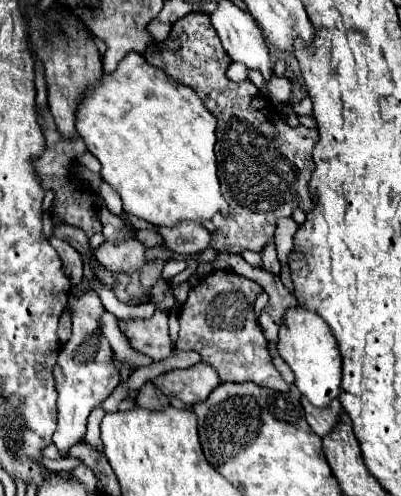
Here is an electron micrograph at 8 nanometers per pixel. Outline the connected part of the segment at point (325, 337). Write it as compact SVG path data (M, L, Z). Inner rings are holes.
M293 307L285 313L279 341L277 341L279 355L295 373L295 385L301 395L317 409L327 409L329 403L339 395L341 387L341 355L337 349L337 341L327 327L327 323L311 311L303 307Z

